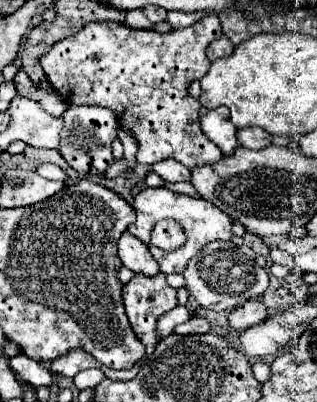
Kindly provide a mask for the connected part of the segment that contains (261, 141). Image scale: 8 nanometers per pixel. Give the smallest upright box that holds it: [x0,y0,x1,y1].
[237,126,271,150]

